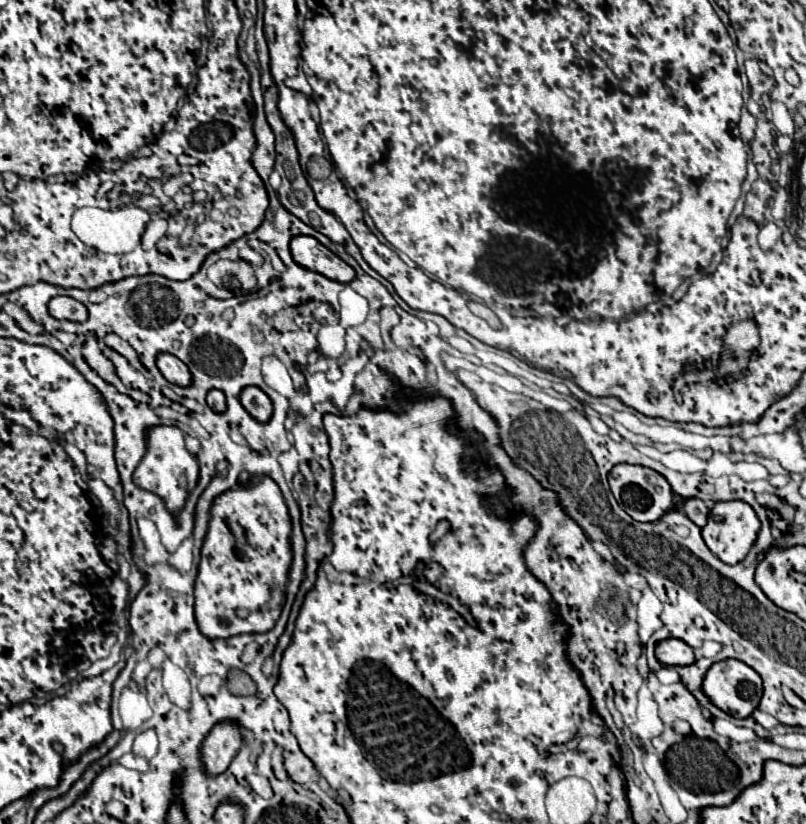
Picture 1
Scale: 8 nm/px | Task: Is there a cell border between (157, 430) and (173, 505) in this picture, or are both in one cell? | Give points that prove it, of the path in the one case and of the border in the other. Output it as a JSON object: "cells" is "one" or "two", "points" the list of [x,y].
{"cells":"one","points":[[165,466],[174,502]]}

